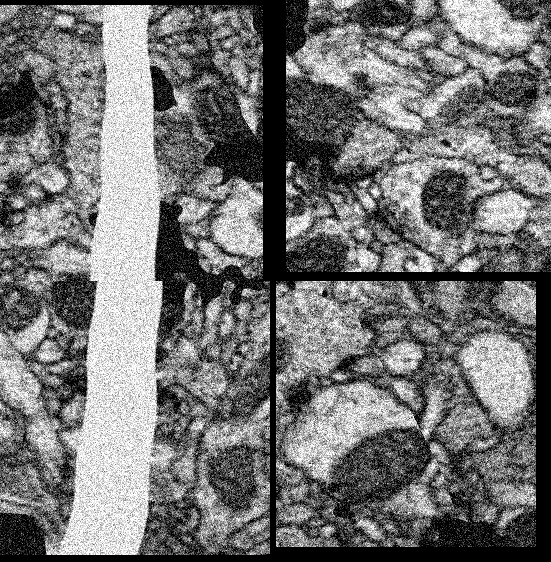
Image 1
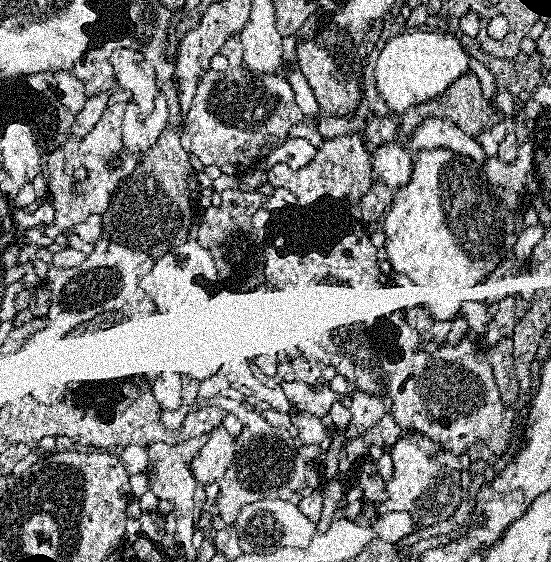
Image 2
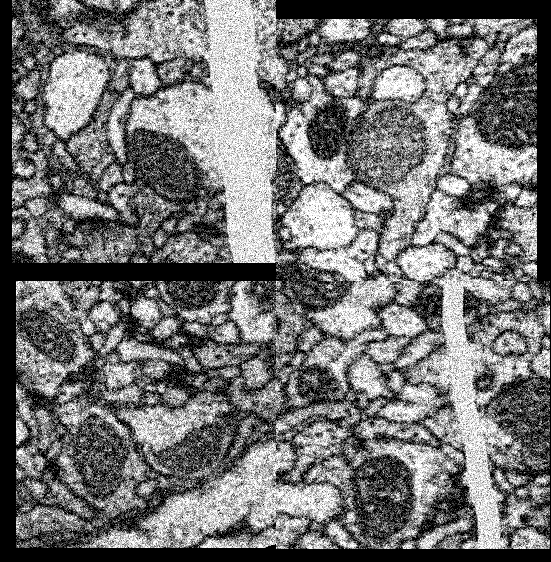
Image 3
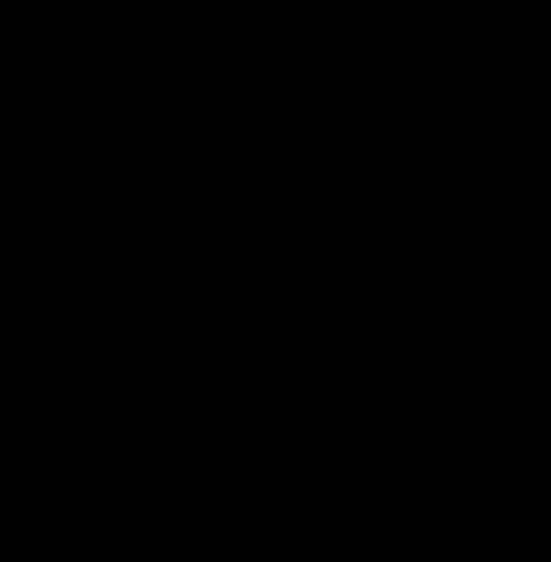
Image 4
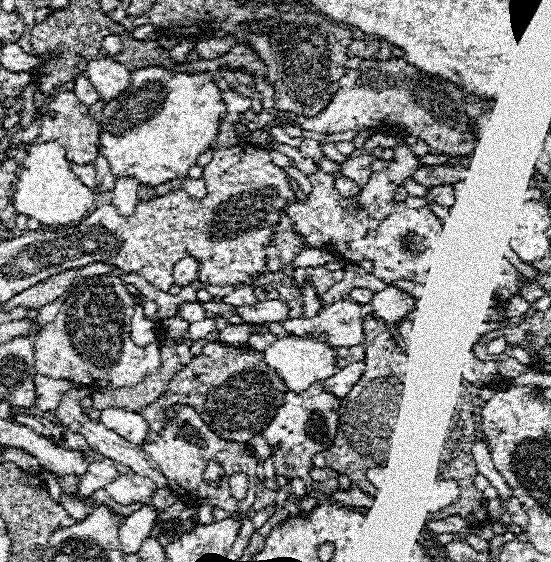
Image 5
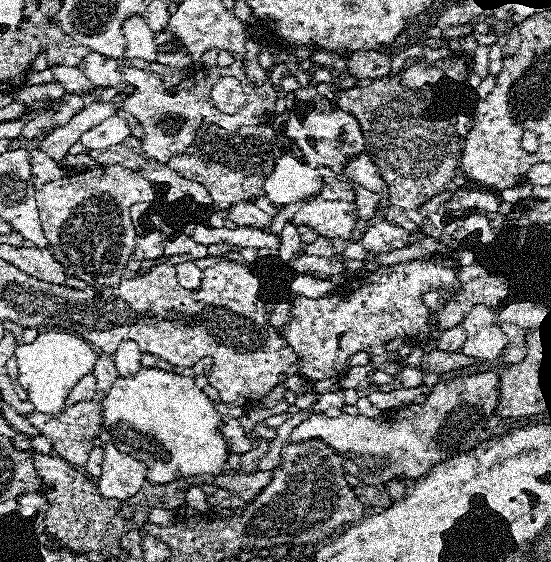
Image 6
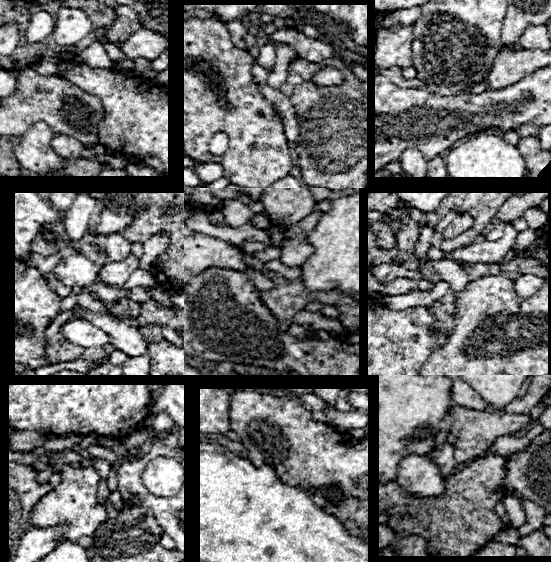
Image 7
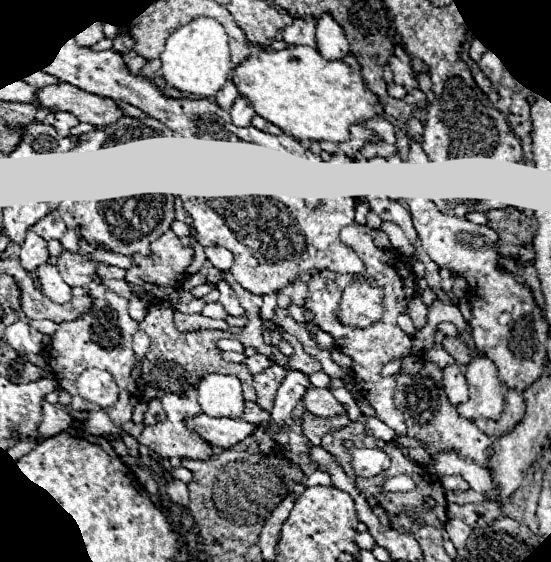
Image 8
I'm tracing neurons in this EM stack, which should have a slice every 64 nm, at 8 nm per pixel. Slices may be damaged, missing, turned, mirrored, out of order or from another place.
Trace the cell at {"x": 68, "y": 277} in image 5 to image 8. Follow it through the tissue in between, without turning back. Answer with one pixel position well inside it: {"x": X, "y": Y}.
{"x": 93, "y": 108}

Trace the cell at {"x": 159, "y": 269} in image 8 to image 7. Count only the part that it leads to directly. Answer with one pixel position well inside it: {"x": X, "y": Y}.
{"x": 392, "y": 47}

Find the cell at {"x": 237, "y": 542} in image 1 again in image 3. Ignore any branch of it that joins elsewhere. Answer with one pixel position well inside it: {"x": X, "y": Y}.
{"x": 57, "y": 495}

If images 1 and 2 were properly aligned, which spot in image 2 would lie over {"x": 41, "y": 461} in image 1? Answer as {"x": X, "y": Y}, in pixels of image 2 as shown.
{"x": 420, "y": 531}

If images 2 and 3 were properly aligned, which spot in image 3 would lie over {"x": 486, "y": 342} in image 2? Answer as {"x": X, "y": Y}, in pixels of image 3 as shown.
{"x": 52, "y": 481}

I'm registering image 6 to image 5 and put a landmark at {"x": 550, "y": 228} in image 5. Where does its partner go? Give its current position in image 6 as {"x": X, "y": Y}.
{"x": 505, "y": 328}

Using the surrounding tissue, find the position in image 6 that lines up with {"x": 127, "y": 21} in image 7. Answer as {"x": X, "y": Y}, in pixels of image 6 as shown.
{"x": 390, "y": 214}

